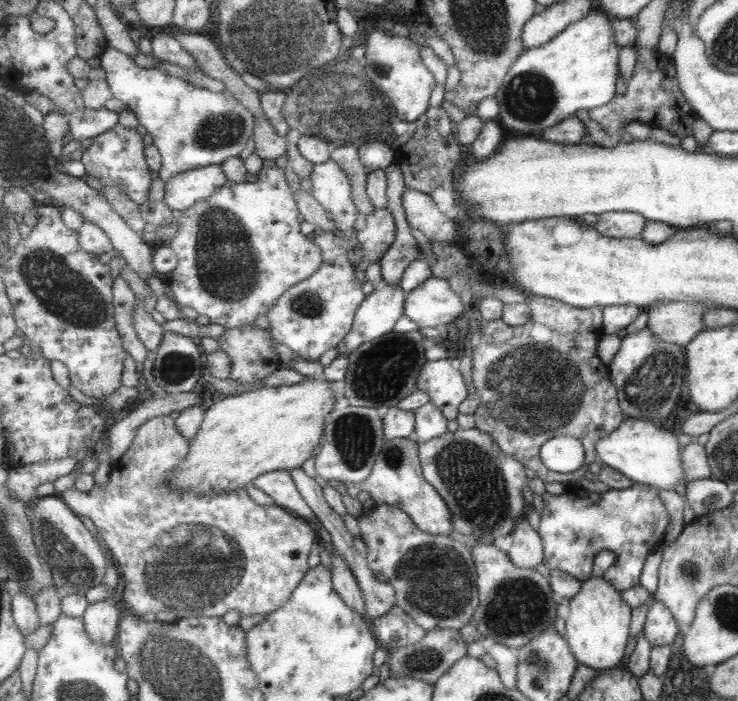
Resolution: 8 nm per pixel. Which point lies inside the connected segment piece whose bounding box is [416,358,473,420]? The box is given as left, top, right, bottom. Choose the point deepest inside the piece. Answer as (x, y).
(445, 386)

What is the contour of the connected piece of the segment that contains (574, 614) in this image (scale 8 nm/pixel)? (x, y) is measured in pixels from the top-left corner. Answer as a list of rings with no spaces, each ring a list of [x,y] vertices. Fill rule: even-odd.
[[[602,577],[583,582],[580,591],[570,599],[565,637],[580,665],[594,669],[612,669],[620,664],[630,640],[632,607],[622,599],[621,592]]]

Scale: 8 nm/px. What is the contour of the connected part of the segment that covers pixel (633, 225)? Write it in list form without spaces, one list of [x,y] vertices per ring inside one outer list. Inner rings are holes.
[[[606,212],[598,214],[594,227],[602,236],[612,238],[638,238],[648,219],[635,212]]]

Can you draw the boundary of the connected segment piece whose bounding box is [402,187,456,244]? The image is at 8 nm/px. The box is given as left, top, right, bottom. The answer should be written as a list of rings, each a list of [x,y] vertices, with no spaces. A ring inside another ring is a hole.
[[[408,187],[402,204],[410,226],[423,232],[428,239],[448,244],[456,235],[456,220],[441,212],[431,195]]]

